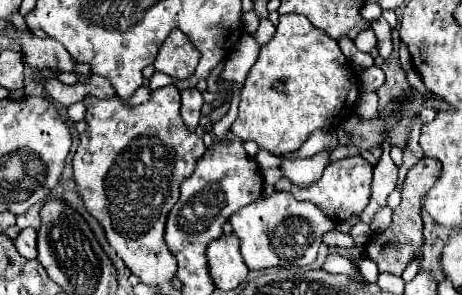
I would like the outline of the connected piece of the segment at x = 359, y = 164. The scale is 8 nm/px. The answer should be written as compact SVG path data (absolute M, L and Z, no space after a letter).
M346 157L340 161L332 161L326 165L322 177L308 187L294 185L286 177L276 183L276 191L290 191L298 201L310 201L320 207L332 221L346 221L352 215L358 215L370 199L370 181L372 181L372 165L364 157Z

